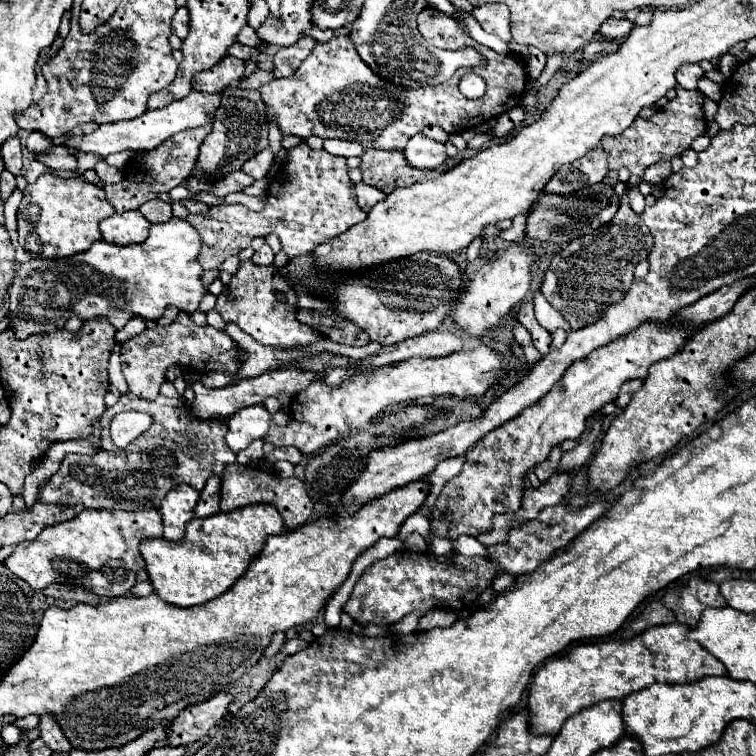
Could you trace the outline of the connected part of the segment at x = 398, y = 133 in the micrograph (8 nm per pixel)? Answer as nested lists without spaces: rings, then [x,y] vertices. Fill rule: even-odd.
[[[433,7],[423,9],[417,17],[417,29],[427,43],[439,49],[455,51],[465,45],[479,47],[489,63],[479,69],[457,69],[449,81],[437,87],[397,87],[383,77],[377,77],[377,73],[361,61],[349,35],[333,37],[327,43],[319,43],[291,77],[275,79],[263,85],[263,101],[271,107],[279,129],[285,135],[297,135],[301,139],[317,135],[321,139],[357,141],[359,145],[365,145],[365,149],[403,151],[409,137],[421,133],[425,125],[437,125],[449,135],[463,133],[521,103],[529,73],[527,63],[519,55],[501,55],[485,45],[477,45],[477,41],[463,31],[455,17],[449,17]],[[469,71],[481,75],[487,83],[485,97],[475,101],[463,97],[457,87],[461,77]]]

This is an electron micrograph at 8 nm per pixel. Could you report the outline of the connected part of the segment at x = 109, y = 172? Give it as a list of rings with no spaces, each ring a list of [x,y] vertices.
[[[103,161],[95,165],[95,171],[99,173],[101,181],[105,181],[105,183],[119,183],[121,181],[121,171],[111,167],[111,165],[107,165],[107,163],[103,163]]]

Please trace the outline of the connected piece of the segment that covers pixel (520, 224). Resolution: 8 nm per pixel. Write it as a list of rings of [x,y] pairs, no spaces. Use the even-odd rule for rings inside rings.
[[[527,213],[517,215],[513,219],[513,225],[507,229],[505,235],[501,235],[501,239],[505,239],[505,241],[523,241],[525,239],[525,225],[527,225]]]

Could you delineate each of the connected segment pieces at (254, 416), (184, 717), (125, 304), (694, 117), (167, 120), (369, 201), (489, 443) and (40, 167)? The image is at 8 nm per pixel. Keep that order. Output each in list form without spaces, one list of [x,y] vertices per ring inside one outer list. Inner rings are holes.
[[[251,405],[249,409],[233,413],[233,417],[229,417],[227,421],[227,427],[229,433],[225,441],[235,453],[239,453],[251,441],[265,437],[265,433],[271,427],[271,413],[263,405]]]
[[[219,693],[211,701],[183,709],[177,719],[169,721],[169,745],[189,745],[203,739],[227,715],[227,705],[233,701],[231,693]]]
[[[171,217],[167,223],[155,223],[149,229],[149,237],[143,243],[133,245],[109,245],[105,241],[95,241],[85,253],[65,259],[33,259],[19,265],[13,285],[7,293],[7,317],[11,321],[11,329],[17,337],[29,337],[33,333],[51,333],[65,325],[65,321],[75,313],[79,319],[91,319],[93,315],[107,317],[115,329],[121,329],[131,315],[141,315],[145,319],[159,319],[167,305],[175,305],[185,313],[193,313],[199,309],[199,301],[205,295],[205,287],[201,285],[201,265],[197,255],[201,251],[201,235],[187,219]]]
[[[679,85],[675,87],[675,91],[677,91],[677,97],[665,103],[665,107],[657,109],[657,113],[651,119],[637,117],[637,121],[633,121],[633,125],[629,125],[629,129],[625,129],[621,135],[605,137],[601,141],[603,151],[607,153],[607,165],[621,165],[631,171],[629,185],[639,185],[643,181],[643,171],[649,165],[661,159],[673,159],[681,155],[685,149],[691,147],[693,139],[703,135],[707,129],[707,121],[701,107],[703,105],[701,93],[681,89]]]
[[[191,91],[185,99],[169,103],[165,109],[153,109],[145,111],[141,117],[135,117],[133,121],[117,121],[109,125],[101,125],[95,133],[91,135],[79,135],[79,137],[69,137],[65,145],[71,149],[71,153],[79,151],[91,151],[97,153],[99,157],[105,157],[109,153],[125,151],[125,149],[141,149],[141,151],[151,151],[169,137],[173,137],[179,131],[185,131],[189,127],[201,127],[207,125],[215,119],[217,109],[221,107],[225,93],[201,93],[201,91]]]
[[[355,183],[355,197],[357,197],[357,203],[361,209],[369,211],[377,201],[385,199],[385,193],[371,187],[371,185],[365,185],[365,183]]]
[[[647,321],[643,323],[637,331],[599,347],[597,351],[593,351],[585,361],[577,361],[575,365],[571,365],[565,375],[557,381],[557,385],[553,385],[553,389],[535,405],[531,405],[529,409],[523,409],[523,413],[519,413],[515,419],[507,421],[505,425],[493,429],[491,433],[487,433],[473,449],[467,451],[467,461],[461,469],[459,475],[455,475],[451,481],[445,483],[441,495],[437,497],[435,507],[431,509],[431,531],[447,537],[447,539],[457,539],[457,535],[473,535],[477,537],[483,531],[491,529],[491,517],[495,513],[507,513],[507,511],[517,511],[521,505],[521,493],[525,487],[525,475],[527,469],[535,467],[537,463],[545,461],[549,457],[551,447],[563,443],[565,439],[577,439],[581,437],[581,433],[585,431],[585,419],[589,415],[593,415],[595,411],[599,411],[605,403],[615,401],[619,387],[629,381],[629,379],[645,379],[647,371],[653,363],[671,357],[673,353],[677,353],[685,339],[689,337],[689,333],[693,331],[693,325],[673,325],[669,323],[659,323],[659,321]]]
[[[33,161],[33,163],[29,165],[29,169],[27,169],[27,173],[24,173],[24,177],[27,179],[28,183],[32,184],[40,175],[43,175],[43,173],[49,173],[49,169],[47,169],[43,163]]]

